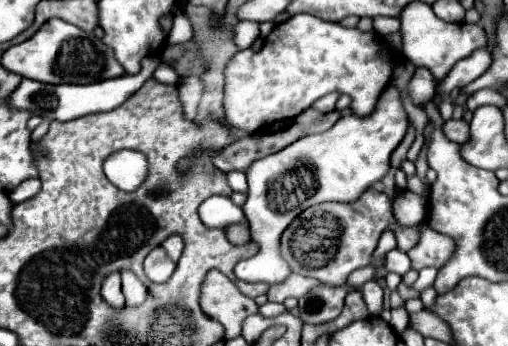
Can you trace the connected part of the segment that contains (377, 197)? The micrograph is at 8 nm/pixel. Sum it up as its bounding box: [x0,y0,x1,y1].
[282,188,428,286]

